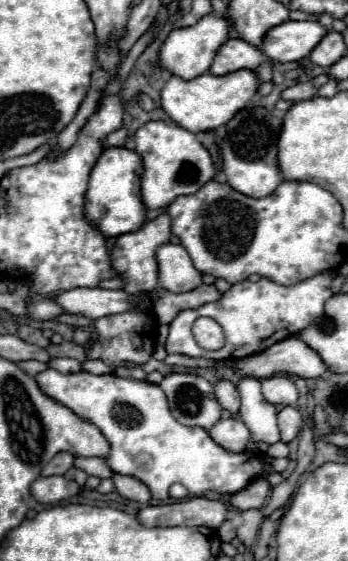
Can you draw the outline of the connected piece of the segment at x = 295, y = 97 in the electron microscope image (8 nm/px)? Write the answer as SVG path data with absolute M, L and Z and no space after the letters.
M319 75L319 77L315 77L315 79L311 79L311 81L307 81L307 83L297 83L297 85L293 85L293 87L287 87L283 93L281 93L281 97L285 99L285 101L305 101L305 99L311 99L311 97L315 97L317 95L317 91L327 83L327 75Z

